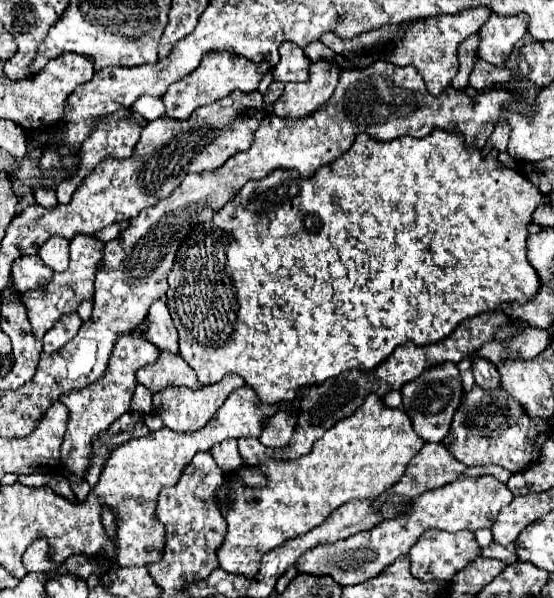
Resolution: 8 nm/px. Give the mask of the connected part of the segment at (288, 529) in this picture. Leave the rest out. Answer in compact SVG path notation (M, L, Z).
M370 394L360 410L316 440L310 454L296 460L270 458L260 464L268 476L268 488L246 488L240 480L232 480L232 506L220 506L228 522L228 534L218 550L220 568L254 578L262 556L272 548L320 526L344 502L376 498L386 492L424 444L402 408L388 408L380 396Z

